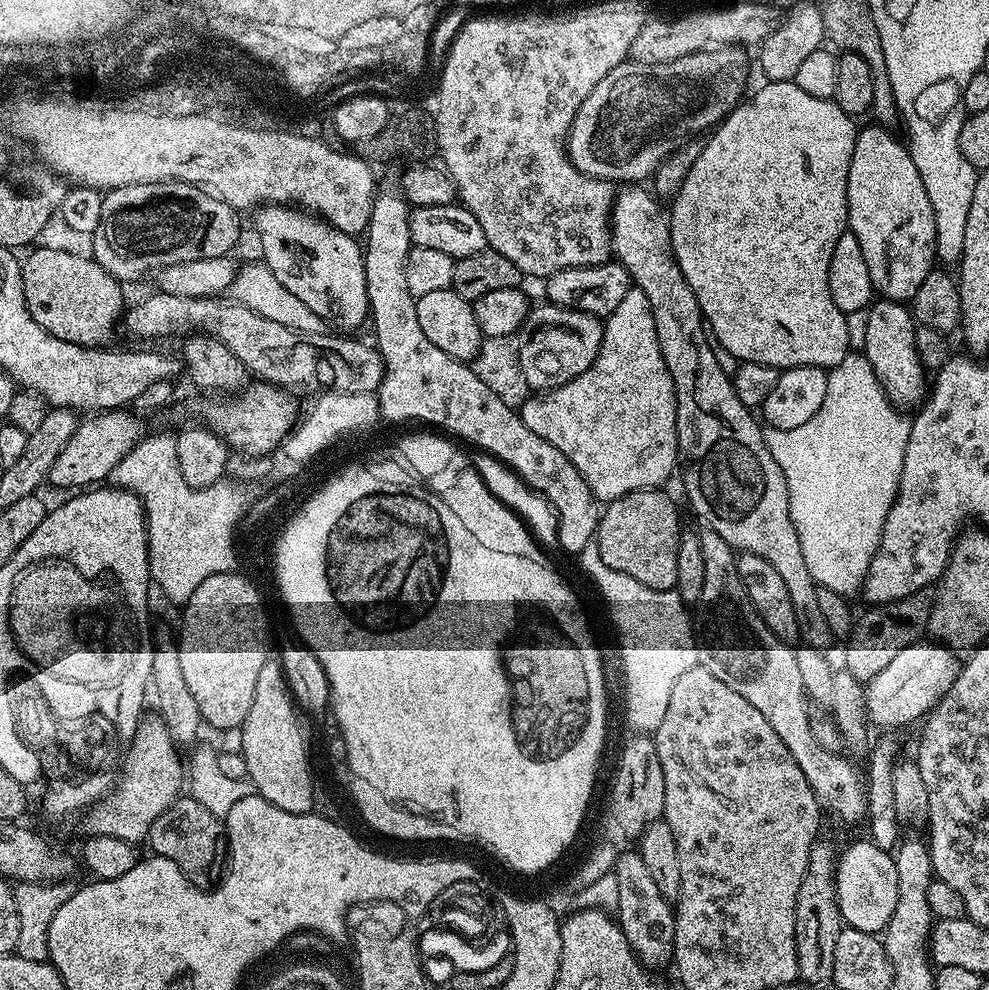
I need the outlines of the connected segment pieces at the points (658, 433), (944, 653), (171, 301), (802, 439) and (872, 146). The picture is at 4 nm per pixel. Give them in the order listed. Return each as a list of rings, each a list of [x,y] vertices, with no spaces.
[[[635,286],[629,288],[626,298],[622,298],[622,302],[618,302],[617,308],[607,316],[603,321],[603,325],[602,346],[598,350],[592,365],[586,370],[582,370],[582,374],[578,374],[578,378],[574,378],[562,386],[540,390],[532,394],[532,397],[524,405],[519,405],[518,411],[522,422],[526,426],[530,426],[530,430],[534,430],[534,434],[538,434],[538,438],[546,438],[546,442],[550,442],[550,446],[558,446],[558,450],[562,450],[562,454],[566,454],[566,458],[570,458],[570,462],[574,462],[574,470],[578,470],[578,474],[582,474],[582,478],[586,478],[586,486],[590,486],[590,490],[595,494],[597,500],[611,502],[631,492],[659,489],[663,485],[660,483],[675,468],[677,471],[676,391],[674,390],[674,382],[672,381],[670,370],[662,358],[662,350],[658,350],[658,330],[654,326],[654,314],[650,310],[650,302],[646,298],[646,294],[642,294],[640,288]]]
[[[917,642],[906,646],[906,650],[898,650],[893,660],[864,684],[864,708],[873,729],[904,728],[914,723],[919,716],[930,713],[950,686],[954,686],[961,666],[961,661],[956,660],[957,653],[939,642],[924,643]]]
[[[153,292],[153,296],[138,301],[133,308],[131,305],[122,317],[122,328],[140,340],[164,340],[167,336],[183,338],[193,334],[213,336],[257,381],[275,384],[293,394],[316,394],[321,390],[346,394],[375,393],[384,377],[384,360],[371,343],[363,344],[344,334],[328,336],[327,331],[290,330],[290,326],[270,322],[270,318],[262,318],[262,314],[254,314],[254,310],[223,295],[178,298],[178,294]]]
[[[852,350],[849,351],[846,358],[842,358],[842,362],[838,362],[838,366],[834,366],[828,372],[826,402],[822,402],[822,410],[818,410],[818,414],[814,414],[814,418],[810,418],[810,422],[806,422],[806,426],[794,426],[794,430],[764,428],[766,446],[770,450],[770,454],[774,454],[774,462],[778,462],[778,466],[786,478],[788,497],[790,498],[790,518],[794,522],[794,530],[798,530],[798,542],[802,542],[802,558],[806,558],[806,567],[810,570],[810,578],[814,578],[817,586],[826,590],[834,590],[845,598],[852,598],[855,592],[857,595],[863,589],[864,579],[880,545],[886,514],[890,514],[890,506],[896,500],[896,491],[906,454],[906,442],[910,438],[910,426],[912,425],[911,419],[907,415],[904,417],[900,412],[903,411],[893,404],[888,399],[888,395],[884,393],[884,387],[880,385],[880,379],[876,376],[876,371],[872,369],[872,364],[866,359],[863,351]]]
[[[875,122],[869,125],[869,128],[861,127],[857,131],[850,170],[846,174],[847,231],[852,232],[854,238],[858,238],[858,246],[862,246],[873,289],[885,300],[908,302],[914,294],[918,294],[918,286],[922,286],[926,274],[933,272],[937,263],[934,206],[930,206],[930,194],[926,194],[922,174],[918,174],[918,166],[914,166],[907,143],[901,137],[899,140],[887,127]]]

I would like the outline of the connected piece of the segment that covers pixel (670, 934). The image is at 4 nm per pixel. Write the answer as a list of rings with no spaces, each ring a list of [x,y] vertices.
[[[621,851],[614,865],[616,876],[616,900],[620,903],[618,923],[626,934],[630,946],[640,963],[649,970],[664,968],[673,963],[674,930],[676,929],[676,914],[673,905],[664,899],[654,882],[654,874],[646,870],[646,862],[639,851]]]

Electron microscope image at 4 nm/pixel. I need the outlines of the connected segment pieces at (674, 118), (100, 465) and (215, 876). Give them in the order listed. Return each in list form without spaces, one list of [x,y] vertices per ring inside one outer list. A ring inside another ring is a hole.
[[[725,46],[686,54],[661,64],[625,62],[614,66],[614,70],[610,70],[594,90],[590,90],[586,102],[582,102],[582,106],[578,106],[578,114],[574,114],[574,122],[568,131],[570,162],[582,174],[596,180],[647,181],[671,152],[677,152],[699,132],[715,129],[740,103],[745,95],[744,83],[748,80],[748,56],[744,52],[747,51],[740,46]]]
[[[101,410],[84,418],[88,420],[81,419],[70,442],[66,442],[62,454],[58,454],[54,466],[48,471],[47,483],[53,484],[56,488],[84,490],[107,481],[111,472],[118,466],[118,462],[122,462],[122,458],[126,458],[126,454],[134,450],[134,446],[140,443],[146,432],[146,429],[140,425],[141,417],[129,412]]]
[[[191,799],[176,800],[166,811],[158,814],[154,826],[150,826],[147,843],[157,856],[170,858],[182,874],[194,886],[211,889],[223,877],[228,858],[228,834],[223,819],[206,810],[202,803]]]

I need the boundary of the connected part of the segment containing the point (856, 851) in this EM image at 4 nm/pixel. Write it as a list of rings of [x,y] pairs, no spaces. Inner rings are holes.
[[[864,838],[864,840],[856,840],[848,849],[843,849],[843,852],[839,855],[836,863],[836,901],[840,907],[840,919],[847,927],[853,928],[854,930],[862,930],[863,932],[871,932],[873,934],[883,933],[884,929],[887,928],[890,918],[894,914],[894,906],[898,906],[898,870],[896,869],[896,857],[892,852],[879,849],[871,838]]]

